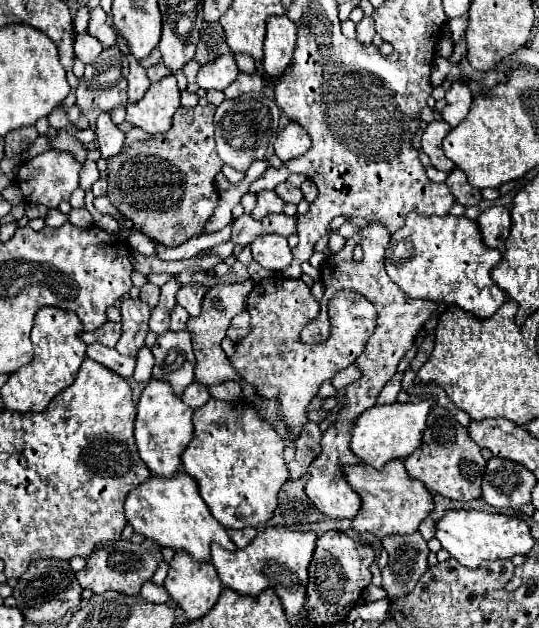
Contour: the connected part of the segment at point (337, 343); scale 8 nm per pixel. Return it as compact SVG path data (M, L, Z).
M277 277L275 283L255 283L247 297L247 311L251 313L251 331L235 343L231 365L243 381L255 387L257 395L279 401L279 417L287 427L291 447L295 447L301 429L309 421L307 405L317 395L321 383L333 379L337 371L355 363L363 353L363 347L377 323L375 307L355 291L339 291L329 301L331 335L319 345L299 343L301 329L319 315L319 303L301 279Z

